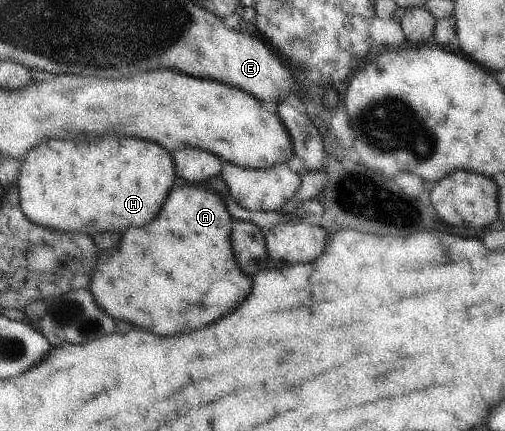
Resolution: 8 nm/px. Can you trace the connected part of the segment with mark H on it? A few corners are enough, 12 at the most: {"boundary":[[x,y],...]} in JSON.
{"boundary":[[50,139],[22,160],[22,213],[64,233],[158,215],[168,151]]}

